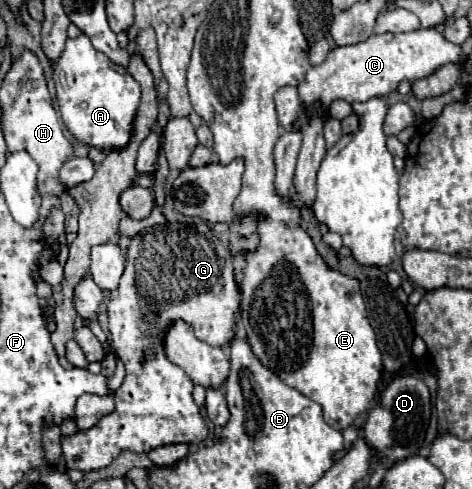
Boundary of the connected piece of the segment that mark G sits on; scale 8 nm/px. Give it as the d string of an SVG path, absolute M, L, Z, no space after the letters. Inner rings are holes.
M162 224L146 228L128 242L128 262L120 278L120 286L110 292L108 300L108 326L116 356L124 362L126 376L122 386L114 392L114 412L106 414L98 424L88 430L76 432L76 436L62 436L62 458L68 468L90 472L106 468L120 452L150 452L160 446L188 442L198 444L208 436L200 408L194 404L194 384L188 374L172 364L164 352L164 336L172 322L184 320L194 328L198 340L210 346L226 346L236 336L236 324L240 318L240 290L234 282L232 254L224 242L220 242L208 224Z

